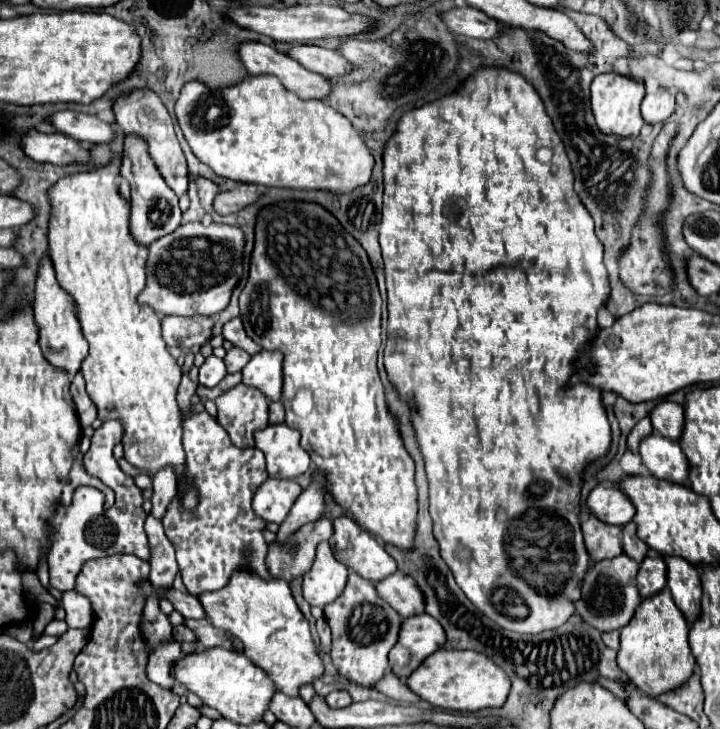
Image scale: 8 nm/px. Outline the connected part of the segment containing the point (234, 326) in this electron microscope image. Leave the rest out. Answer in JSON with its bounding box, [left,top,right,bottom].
[223,317,261,355]

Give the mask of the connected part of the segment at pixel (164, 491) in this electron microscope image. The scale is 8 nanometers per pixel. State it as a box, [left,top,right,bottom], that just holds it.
[153,467,177,519]

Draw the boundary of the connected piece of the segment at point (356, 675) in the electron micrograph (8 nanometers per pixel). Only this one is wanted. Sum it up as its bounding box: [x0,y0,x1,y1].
[323,573,401,687]

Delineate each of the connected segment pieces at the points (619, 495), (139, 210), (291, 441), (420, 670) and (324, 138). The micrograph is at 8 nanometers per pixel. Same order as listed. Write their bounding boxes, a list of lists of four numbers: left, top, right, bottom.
[[587,485,635,525],[121,135,181,247],[255,423,311,479],[407,649,509,713],[175,75,373,195]]

